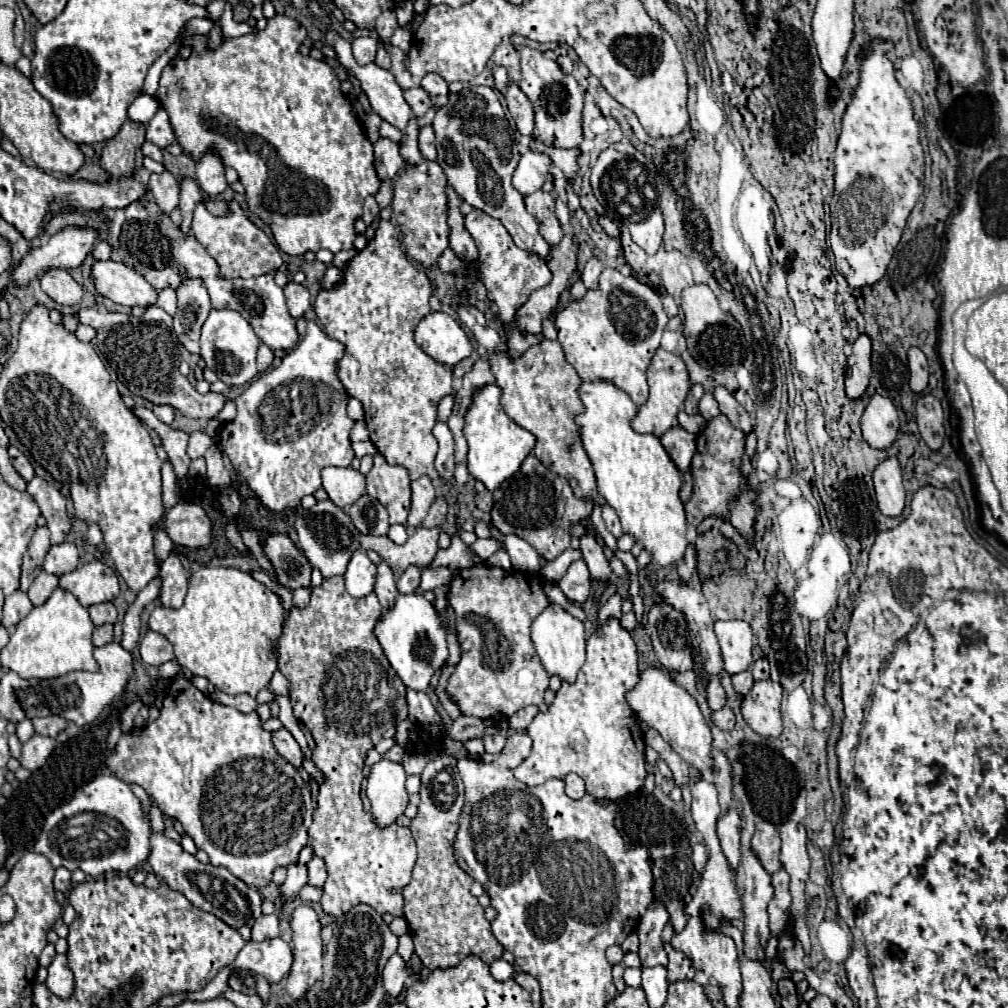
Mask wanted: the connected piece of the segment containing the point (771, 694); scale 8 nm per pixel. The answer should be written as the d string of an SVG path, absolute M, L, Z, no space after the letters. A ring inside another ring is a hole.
M761 680L755 682L753 692L749 698L741 702L741 712L745 722L759 734L759 736L779 736L783 730L781 724L781 696L783 688L779 682Z

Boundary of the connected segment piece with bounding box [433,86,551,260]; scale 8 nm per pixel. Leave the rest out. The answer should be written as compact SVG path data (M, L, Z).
M473 86L463 88L457 94L449 94L449 102L443 108L437 108L433 130L439 152L437 162L445 170L453 190L473 208L501 220L519 248L537 252L541 258L551 260L551 246L543 240L537 230L537 222L525 210L523 194L519 194L511 184L519 152L513 148L513 130L495 90L489 86Z

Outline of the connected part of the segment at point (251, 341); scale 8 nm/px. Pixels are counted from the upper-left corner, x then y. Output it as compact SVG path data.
M211 310L201 330L201 356L205 358L207 368L211 368L221 382L229 386L239 386L253 380L257 374L257 364L255 364L257 348L259 348L257 334L239 312Z

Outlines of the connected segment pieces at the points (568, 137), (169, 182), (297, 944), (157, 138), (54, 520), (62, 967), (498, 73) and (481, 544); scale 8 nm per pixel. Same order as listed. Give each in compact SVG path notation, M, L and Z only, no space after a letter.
M525 48L527 54L521 54L521 80L519 80L519 88L525 92L525 96L529 98L529 102L533 104L535 110L535 128L537 128L537 136L543 140L543 144L547 146L555 146L555 148L579 148L583 142L583 94L579 92L579 84L571 74L563 74L563 70L559 68L559 64L547 56L543 56L537 50L529 50Z
M167 170L163 174L151 174L149 186L155 204L163 210L163 214L169 216L179 206L179 184L173 178L173 174Z
M301 904L293 910L289 924L293 930L293 966L285 990L293 1000L299 1000L323 972L321 922L311 904Z
M159 108L157 114L151 118L151 122L147 124L147 140L157 144L159 148L165 148L165 146L177 142L177 136L171 128L169 114L165 108Z
M37 476L27 484L27 492L35 498L41 514L47 518L47 528L51 530L51 544L61 544L69 532L65 496Z
M57 954L57 958L51 962L51 966L47 970L49 970L49 976L45 980L45 986L55 996L67 1000L73 994L73 988L75 988L75 980L73 980L73 972L67 964L67 956Z
M497 66L493 76L495 76L495 86L497 86L499 92L503 92L511 84L511 78L509 78L509 74L507 74L507 70L503 66Z
M493 536L489 538L477 538L477 542L471 546L483 560L487 560L491 554L495 554L499 548L501 548L501 542Z

